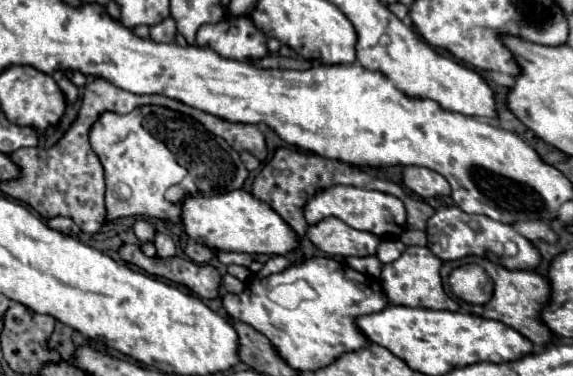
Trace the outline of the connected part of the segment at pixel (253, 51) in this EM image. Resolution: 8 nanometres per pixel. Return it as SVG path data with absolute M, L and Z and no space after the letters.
M225 17L215 25L203 25L197 45L211 47L221 57L237 61L257 61L269 55L267 39L255 29L249 17Z

